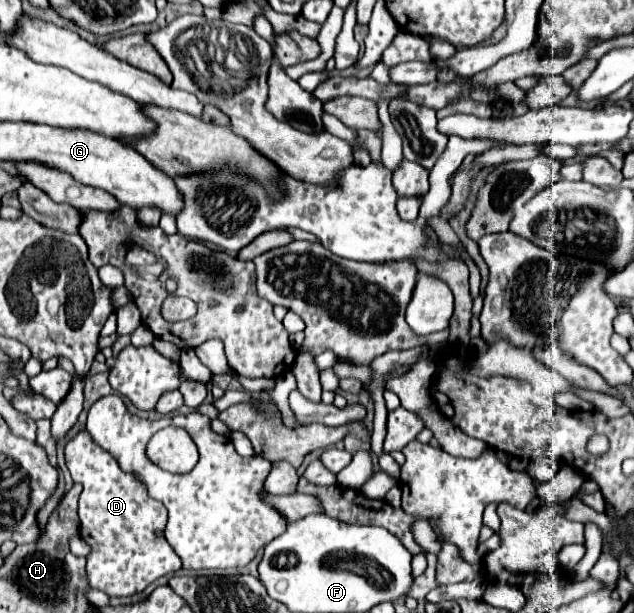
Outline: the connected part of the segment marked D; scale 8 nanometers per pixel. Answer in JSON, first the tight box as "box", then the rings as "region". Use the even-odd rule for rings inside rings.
{"box":[65,429,181,597],"region":[[[87,429],[65,445],[65,463],[73,481],[83,485],[79,533],[91,547],[87,575],[93,589],[101,589],[111,597],[129,597],[141,593],[155,579],[181,569],[179,555],[163,535],[167,509],[149,497],[145,485],[133,473],[125,473],[117,459],[93,441]]]}

